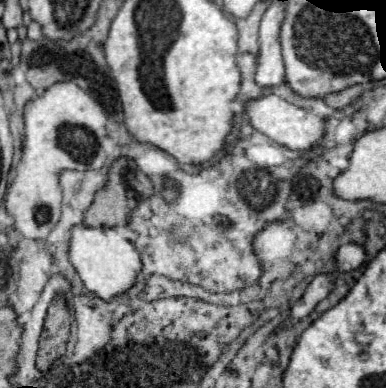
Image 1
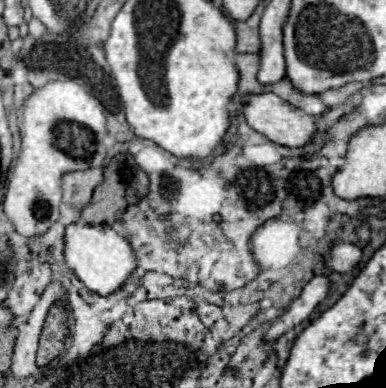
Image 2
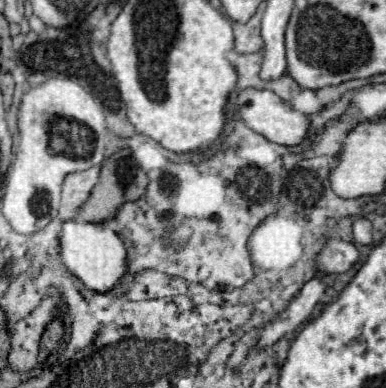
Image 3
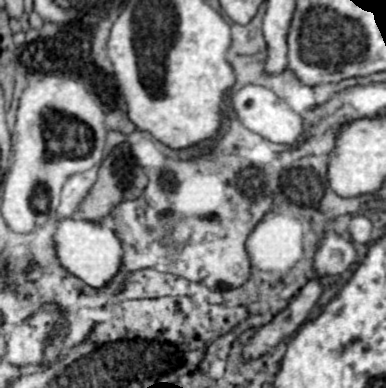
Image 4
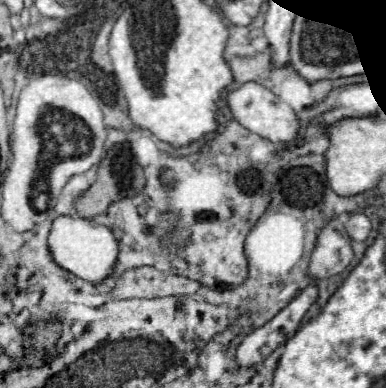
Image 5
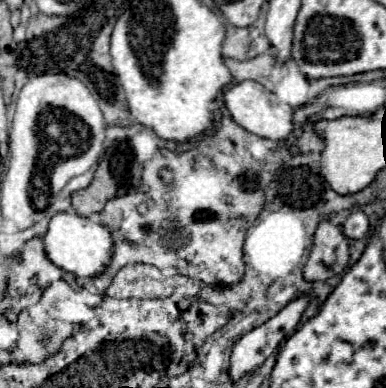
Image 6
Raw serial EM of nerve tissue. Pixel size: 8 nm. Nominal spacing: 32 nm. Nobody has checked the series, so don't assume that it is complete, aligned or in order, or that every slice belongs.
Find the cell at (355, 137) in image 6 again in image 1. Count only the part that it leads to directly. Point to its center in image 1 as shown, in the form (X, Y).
(382, 159)

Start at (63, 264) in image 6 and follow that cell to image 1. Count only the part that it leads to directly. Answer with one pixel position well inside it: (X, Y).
(108, 265)

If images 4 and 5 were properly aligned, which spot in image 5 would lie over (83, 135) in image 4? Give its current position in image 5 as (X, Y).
(83, 135)

